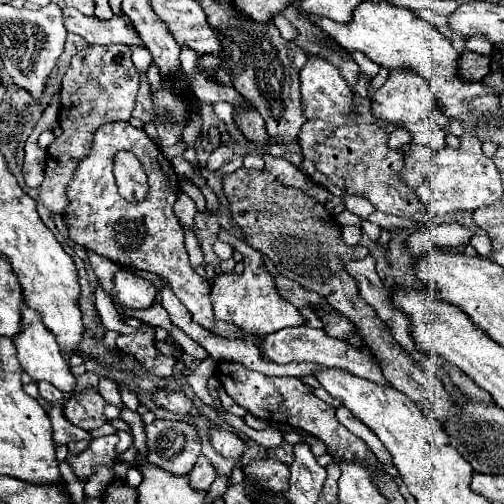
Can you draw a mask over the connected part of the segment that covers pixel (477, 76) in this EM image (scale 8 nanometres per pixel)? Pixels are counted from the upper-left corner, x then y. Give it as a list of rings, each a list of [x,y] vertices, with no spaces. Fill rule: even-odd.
[[[464,50],[460,56],[460,76],[468,82],[480,82],[486,74],[490,74],[490,56],[478,54],[478,52],[470,52]]]

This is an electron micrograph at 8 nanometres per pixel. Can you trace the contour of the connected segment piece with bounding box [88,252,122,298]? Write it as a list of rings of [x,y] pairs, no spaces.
[[[88,252],[88,258],[90,258],[90,266],[92,266],[96,278],[100,280],[104,292],[106,292],[110,298],[114,298],[114,296],[112,296],[112,278],[114,278],[114,274],[116,274],[122,266],[116,264],[116,262],[112,262],[112,260],[108,260],[108,258],[104,258],[104,256],[100,256],[100,254],[96,254],[96,252]]]

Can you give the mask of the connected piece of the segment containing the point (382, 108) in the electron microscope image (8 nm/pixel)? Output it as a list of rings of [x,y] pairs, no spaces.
[[[396,70],[388,76],[386,84],[376,92],[374,102],[372,102],[372,112],[376,114],[378,120],[396,124],[410,132],[412,140],[408,144],[400,146],[400,152],[406,152],[410,144],[422,144],[422,146],[428,146],[432,152],[438,152],[446,146],[446,140],[444,140],[446,132],[430,118],[432,106],[434,106],[434,98],[428,88],[428,82],[424,82],[424,78],[420,78],[418,74],[412,74],[406,70]]]

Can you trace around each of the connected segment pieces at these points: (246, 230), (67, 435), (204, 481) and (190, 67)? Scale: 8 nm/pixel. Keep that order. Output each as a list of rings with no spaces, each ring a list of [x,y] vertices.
[[[238,168],[234,174],[224,178],[224,192],[230,200],[232,220],[242,228],[246,244],[268,256],[282,276],[298,282],[304,290],[320,294],[330,306],[344,314],[358,328],[360,336],[380,362],[380,368],[392,386],[406,394],[416,406],[420,406],[428,418],[444,424],[446,412],[452,406],[450,394],[442,386],[442,400],[436,398],[432,380],[426,378],[418,366],[414,366],[412,358],[394,340],[388,326],[378,318],[372,306],[362,300],[356,280],[344,270],[348,260],[366,258],[370,254],[368,248],[344,244],[342,232],[334,224],[334,216],[324,204],[300,188],[284,186],[266,170],[258,172],[252,168]]]
[[[52,406],[50,412],[50,422],[52,422],[52,434],[54,434],[54,442],[58,446],[68,446],[70,442],[76,442],[76,440],[92,440],[90,432],[84,432],[80,430],[78,426],[72,426],[64,414],[62,414],[62,408],[60,406]]]
[[[200,456],[196,466],[192,468],[192,472],[188,474],[188,484],[194,490],[208,490],[208,486],[214,482],[214,478],[216,478],[214,468],[210,466],[210,462],[204,456]]]
[[[188,48],[180,50],[180,66],[186,70],[186,74],[194,74],[196,60],[198,60],[198,54],[194,50],[188,50]]]

